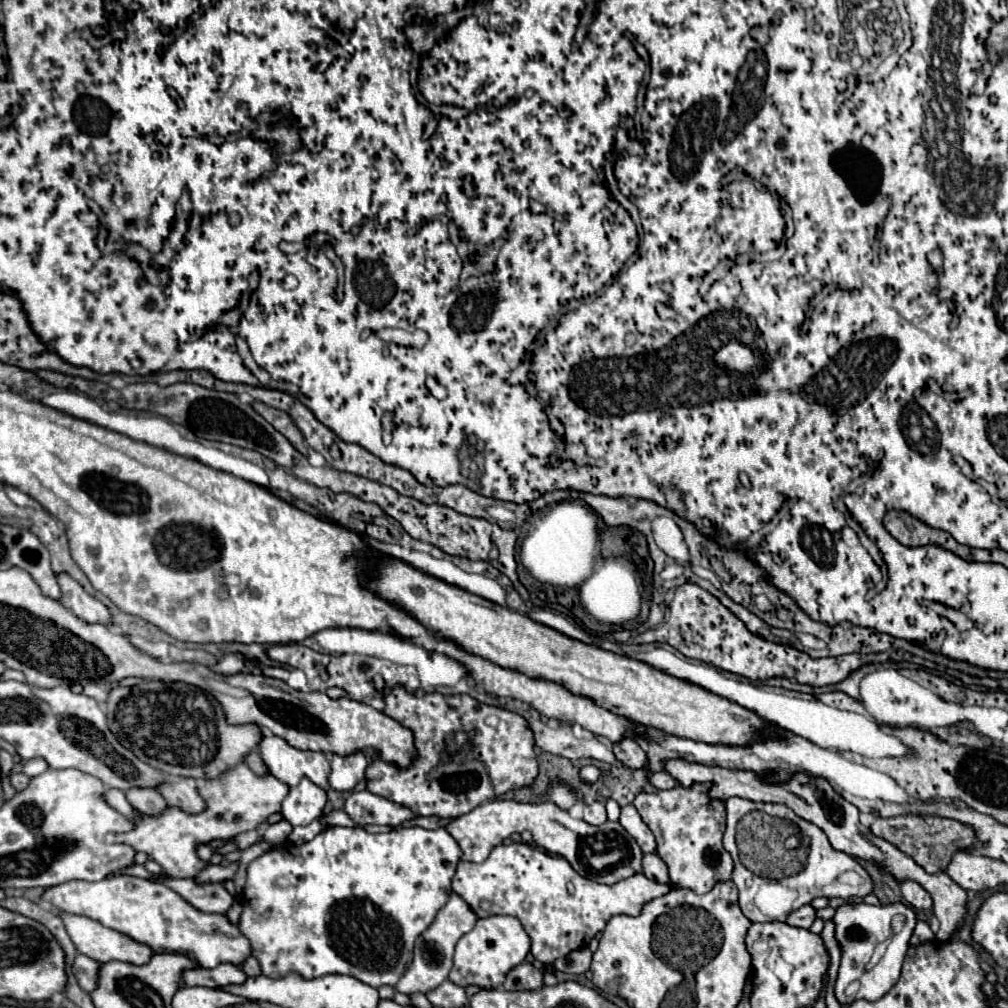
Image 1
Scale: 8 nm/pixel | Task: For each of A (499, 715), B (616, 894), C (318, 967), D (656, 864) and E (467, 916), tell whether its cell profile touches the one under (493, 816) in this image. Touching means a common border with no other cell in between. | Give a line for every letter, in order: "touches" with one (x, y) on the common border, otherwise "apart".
A: touches (476, 806)
B: touches (578, 872)
C: touches (455, 841)
D: touches (642, 863)
E: apart

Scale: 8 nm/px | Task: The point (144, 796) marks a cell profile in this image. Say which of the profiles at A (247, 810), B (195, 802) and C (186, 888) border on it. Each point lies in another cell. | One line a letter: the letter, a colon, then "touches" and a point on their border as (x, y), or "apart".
A: touches (154, 815)
B: touches (162, 796)
C: apart

